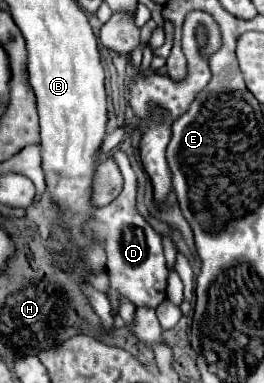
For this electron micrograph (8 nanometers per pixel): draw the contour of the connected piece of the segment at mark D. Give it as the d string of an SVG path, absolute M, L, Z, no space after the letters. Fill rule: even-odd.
M123 150L113 154L117 164L121 166L121 174L125 178L123 192L107 206L99 208L93 222L89 222L87 230L97 234L105 242L107 252L107 274L111 278L111 306L117 310L119 296L125 294L135 306L153 306L157 308L165 300L167 288L167 264L163 256L161 236L151 228L145 216L137 210L137 176L131 168L129 156Z

